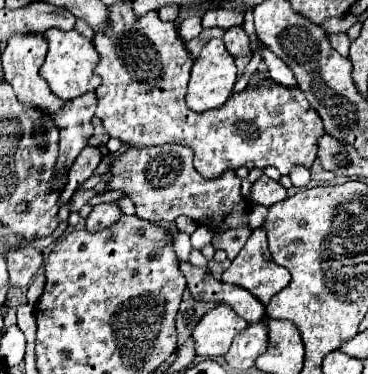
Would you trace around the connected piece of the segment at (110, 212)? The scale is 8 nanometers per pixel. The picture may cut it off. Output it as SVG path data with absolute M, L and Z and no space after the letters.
M115 202L97 204L97 206L93 206L93 212L85 220L85 230L87 232L101 232L103 228L115 224L119 220L119 216L121 216L121 210Z

